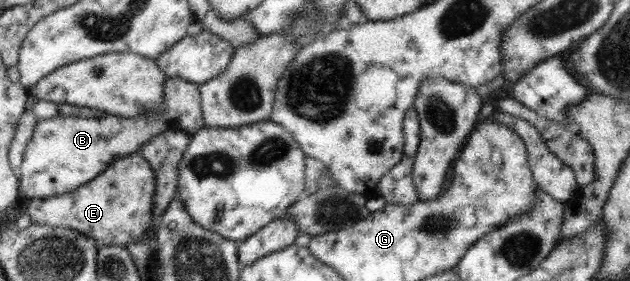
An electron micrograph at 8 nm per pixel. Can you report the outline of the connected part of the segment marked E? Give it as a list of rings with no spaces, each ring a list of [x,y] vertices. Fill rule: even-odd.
[[[139,154],[127,155],[116,158],[100,175],[71,192],[51,198],[29,200],[26,214],[31,217],[33,225],[70,228],[95,239],[100,245],[125,247],[139,239],[149,239],[155,243],[156,227],[152,226],[155,189],[156,178],[151,165]]]

